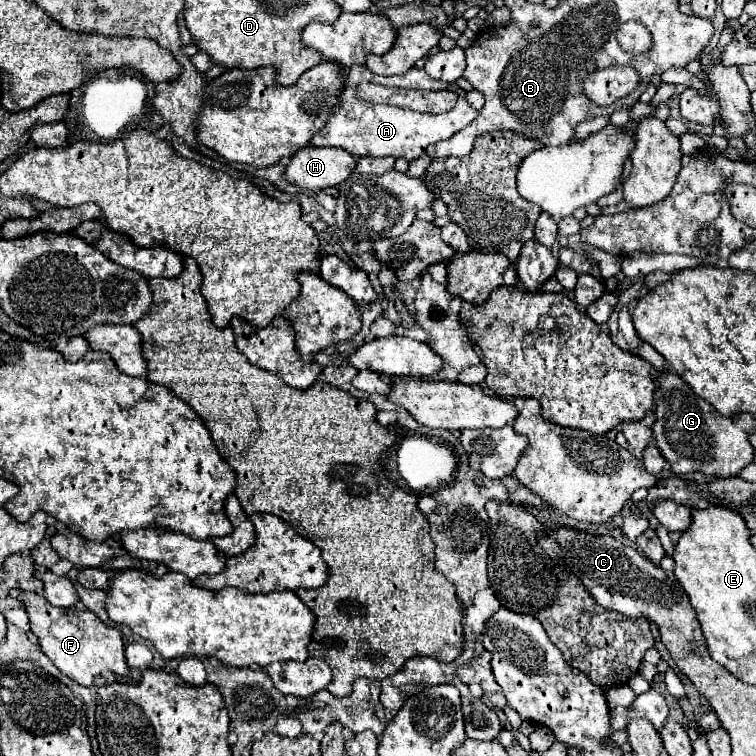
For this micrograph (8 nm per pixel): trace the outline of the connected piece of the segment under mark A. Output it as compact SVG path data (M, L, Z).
M352 65L348 71L348 85L342 93L342 101L340 107L336 107L334 115L328 119L326 127L322 131L318 131L312 137L312 145L318 147L340 147L346 149L348 153L356 155L356 157L364 157L364 155L372 155L372 157L404 157L408 161L418 159L420 155L426 155L426 147L432 143L438 143L442 139L450 139L454 133L458 133L460 129L464 129L468 123L472 123L478 117L478 111L466 101L466 91L458 89L458 101L456 107L452 111L440 113L440 115L430 115L430 113L418 113L418 111L408 111L408 109L400 109L400 107L392 107L392 105L378 104L372 105L368 101L360 101L360 97L356 97L356 85L360 81L364 81L364 75L368 81L374 83L382 83L382 85L396 85L396 87L414 87L414 89L444 89L450 83L444 81L436 81L430 79L428 73L424 69L412 67L408 73L404 75L396 75L396 77L378 77L374 73L370 73L364 65Z

